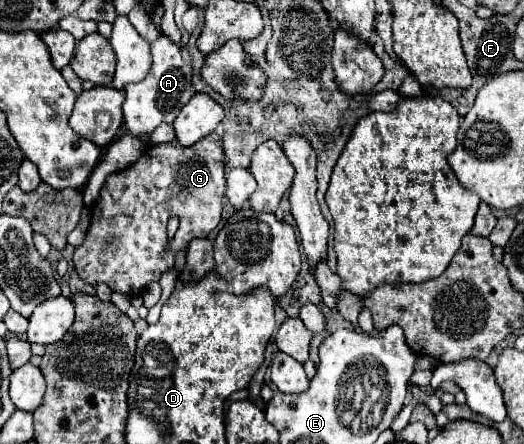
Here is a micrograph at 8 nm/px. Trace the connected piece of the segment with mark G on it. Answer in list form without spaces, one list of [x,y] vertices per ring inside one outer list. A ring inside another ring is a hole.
[[[211,133],[193,147],[183,147],[179,141],[149,147],[137,163],[109,175],[93,207],[89,231],[73,253],[81,279],[89,285],[107,283],[113,291],[131,297],[139,295],[151,281],[159,281],[161,273],[173,267],[179,249],[195,237],[207,237],[221,221],[223,169],[221,137]],[[171,215],[177,215],[181,225],[169,239],[167,221]]]

